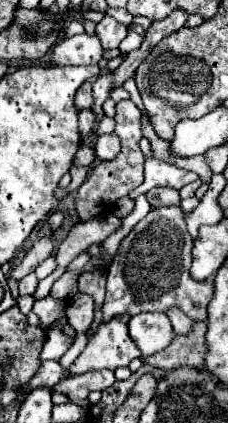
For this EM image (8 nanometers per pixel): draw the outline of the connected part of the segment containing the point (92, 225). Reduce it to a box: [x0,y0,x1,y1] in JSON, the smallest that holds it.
[35,215,121,299]

